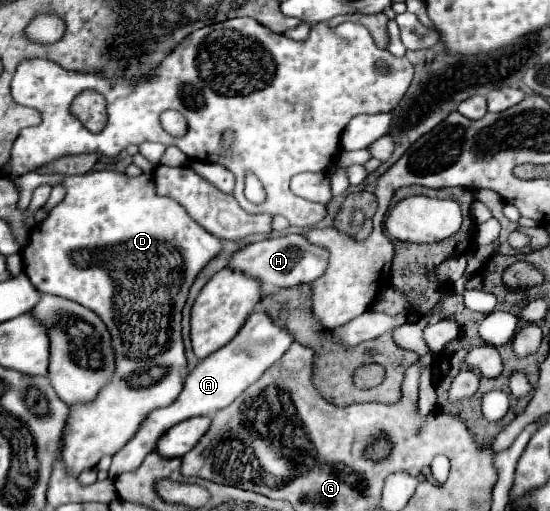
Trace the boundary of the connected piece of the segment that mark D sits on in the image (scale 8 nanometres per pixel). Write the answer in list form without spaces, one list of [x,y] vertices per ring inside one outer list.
[[[100,170],[100,172],[86,172],[86,174],[80,174],[80,176],[66,176],[64,178],[64,186],[66,186],[66,198],[58,206],[54,206],[50,210],[48,218],[42,224],[32,228],[30,244],[22,250],[22,262],[24,262],[24,272],[28,274],[30,282],[40,292],[62,296],[62,298],[68,298],[72,302],[78,302],[78,304],[90,308],[92,312],[96,312],[102,318],[102,322],[108,326],[108,330],[112,334],[112,346],[114,346],[114,352],[116,352],[116,374],[114,374],[112,382],[106,388],[100,390],[100,394],[98,394],[98,398],[94,402],[72,406],[70,408],[70,418],[66,422],[68,434],[66,434],[66,446],[64,446],[64,462],[66,462],[68,472],[78,476],[82,470],[94,468],[102,456],[114,456],[120,448],[124,448],[126,442],[134,438],[134,434],[138,432],[138,428],[144,424],[144,420],[148,418],[148,414],[152,410],[170,406],[178,398],[178,394],[182,392],[184,378],[186,378],[186,368],[188,368],[186,354],[184,354],[184,342],[182,342],[182,308],[186,304],[188,290],[194,284],[196,276],[204,270],[204,266],[212,258],[216,258],[220,254],[222,244],[220,244],[220,240],[216,236],[212,236],[200,224],[196,224],[186,214],[184,206],[180,206],[172,198],[160,198],[158,194],[154,194],[154,182],[152,182],[151,174],[142,173],[138,178],[126,178],[122,182],[122,172]]]

